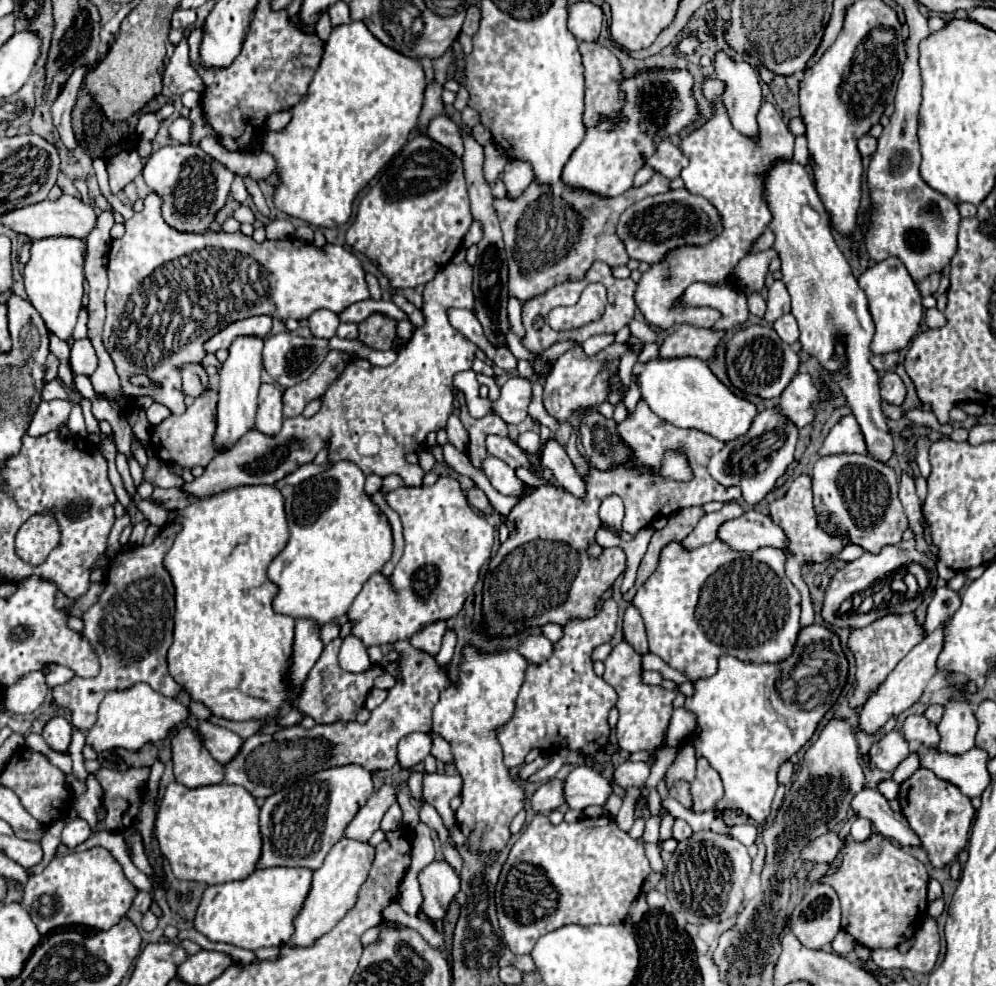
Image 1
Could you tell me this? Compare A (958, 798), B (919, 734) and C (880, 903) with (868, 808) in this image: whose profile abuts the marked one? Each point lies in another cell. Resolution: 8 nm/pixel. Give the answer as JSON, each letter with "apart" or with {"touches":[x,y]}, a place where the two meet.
{"A":{"touches":[911,827]},"B":"apart","C":{"touches":[891,840]}}

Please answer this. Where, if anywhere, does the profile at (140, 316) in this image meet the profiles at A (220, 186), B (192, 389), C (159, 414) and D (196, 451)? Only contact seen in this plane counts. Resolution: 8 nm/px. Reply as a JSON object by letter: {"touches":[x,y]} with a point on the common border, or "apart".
{"A":{"touches":[173,226]},"B":{"touches":[180,375]},"C":{"touches":[163,405]},"D":{"touches":[179,414]}}

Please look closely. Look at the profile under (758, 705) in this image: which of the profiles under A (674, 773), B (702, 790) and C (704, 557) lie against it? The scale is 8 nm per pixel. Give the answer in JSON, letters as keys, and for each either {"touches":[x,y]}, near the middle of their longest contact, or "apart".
{"A":{"touches":[694,749]},"B":{"touches":[718,776]},"C":{"touches":[749,662]}}

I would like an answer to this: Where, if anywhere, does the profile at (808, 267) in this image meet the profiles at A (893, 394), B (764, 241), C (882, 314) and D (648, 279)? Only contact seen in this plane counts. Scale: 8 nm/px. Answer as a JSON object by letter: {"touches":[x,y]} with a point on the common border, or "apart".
{"A":{"touches":[878,389]},"B":{"touches":[774,236]},"C":{"touches":[869,315]},"D":{"touches":[763,188]}}

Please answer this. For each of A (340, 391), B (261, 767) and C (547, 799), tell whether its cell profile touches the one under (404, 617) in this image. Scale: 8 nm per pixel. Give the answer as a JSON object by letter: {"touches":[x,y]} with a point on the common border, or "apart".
{"A":{"touches":[412,486]},"B":{"touches":[400,640]},"C":"apart"}

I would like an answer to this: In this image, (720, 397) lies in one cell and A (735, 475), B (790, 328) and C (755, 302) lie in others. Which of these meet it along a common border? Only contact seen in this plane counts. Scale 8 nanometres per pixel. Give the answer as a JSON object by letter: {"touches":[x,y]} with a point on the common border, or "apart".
{"A":{"touches":[743,433]},"B":"apart","C":"apart"}

